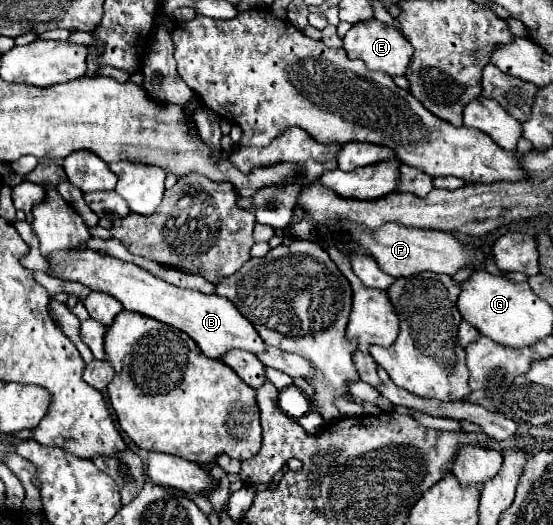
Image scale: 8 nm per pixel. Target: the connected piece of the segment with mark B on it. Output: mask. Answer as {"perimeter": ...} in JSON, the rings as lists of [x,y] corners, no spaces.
{"perimeter":[[[88,248],[58,250],[58,252],[52,252],[46,260],[50,266],[50,272],[48,272],[50,276],[68,280],[68,282],[80,282],[88,286],[92,292],[110,294],[124,306],[124,310],[138,312],[138,314],[156,318],[164,324],[170,324],[174,328],[180,328],[198,344],[198,348],[208,358],[222,358],[232,350],[248,350],[252,354],[260,354],[266,350],[266,344],[260,338],[260,334],[256,334],[254,326],[226,298],[172,286],[152,276],[150,272],[146,272],[136,264],[122,262],[114,256],[100,254]]]}

